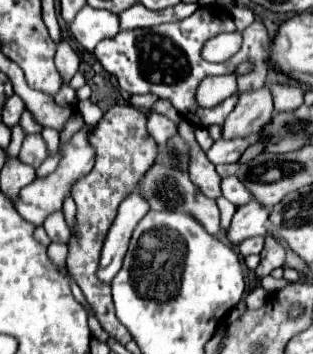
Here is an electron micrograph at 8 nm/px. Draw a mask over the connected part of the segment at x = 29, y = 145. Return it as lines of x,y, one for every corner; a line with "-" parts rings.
31,134
23,140
23,146
21,146
21,152
19,152
19,160
25,162
25,164
31,164
33,168
41,166
41,162
49,156
47,152
47,144
45,140
41,138
41,134

